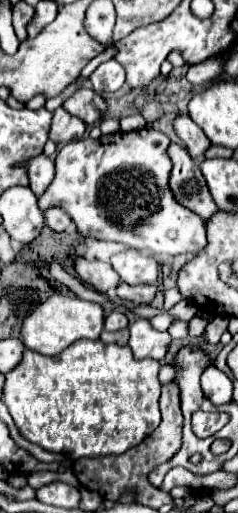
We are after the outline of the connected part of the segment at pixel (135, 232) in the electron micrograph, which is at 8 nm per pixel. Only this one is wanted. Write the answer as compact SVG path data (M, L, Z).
M154 128L116 132L100 136L98 140L82 138L68 142L56 154L56 176L38 202L42 210L52 206L66 210L82 236L122 242L144 254L198 254L206 246L206 222L192 210L174 202L170 190L166 190L166 184L160 184L160 146L156 146Z

